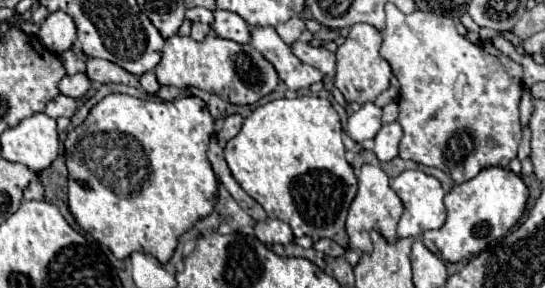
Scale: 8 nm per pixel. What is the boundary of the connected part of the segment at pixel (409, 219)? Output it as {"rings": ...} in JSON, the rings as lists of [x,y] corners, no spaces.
{"rings":[[[420,169],[402,171],[398,177],[392,179],[392,189],[404,203],[404,213],[398,223],[398,237],[416,237],[430,229],[440,229],[446,221],[446,207],[444,207],[444,189],[440,181],[432,175],[426,175]]]}

